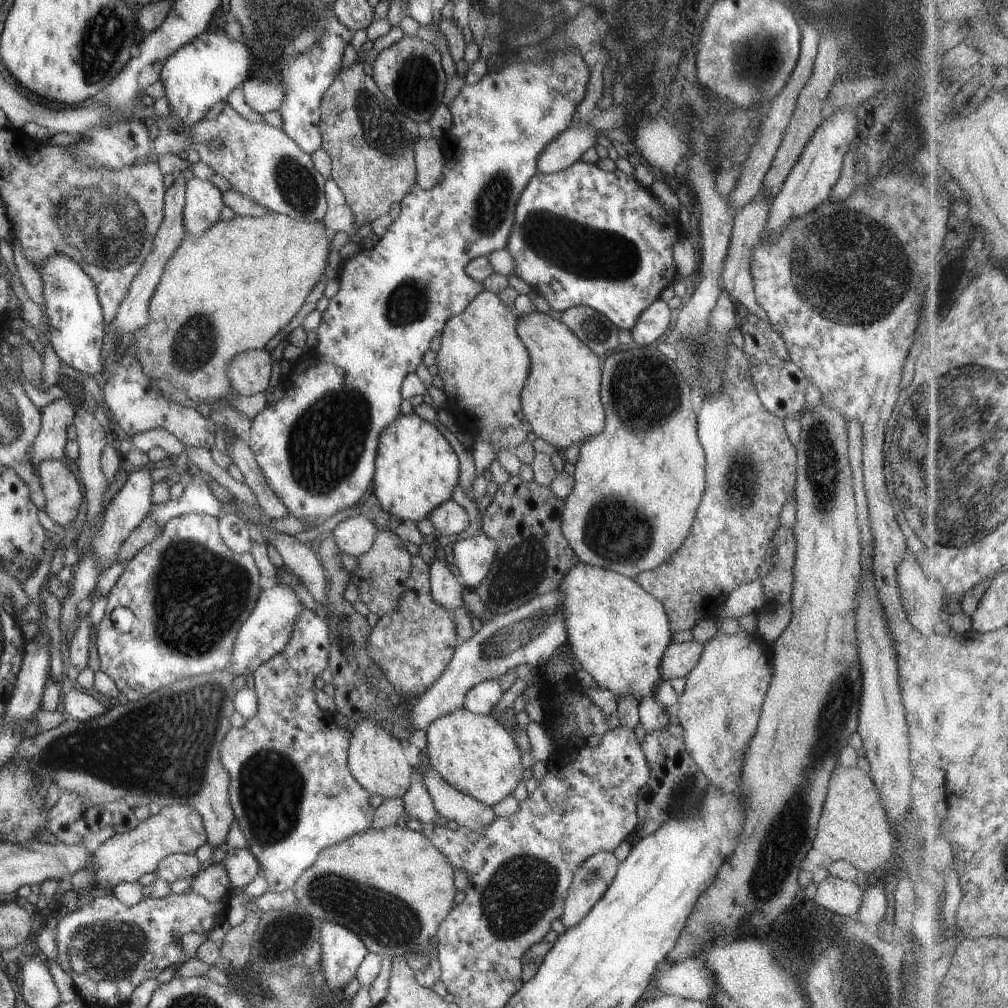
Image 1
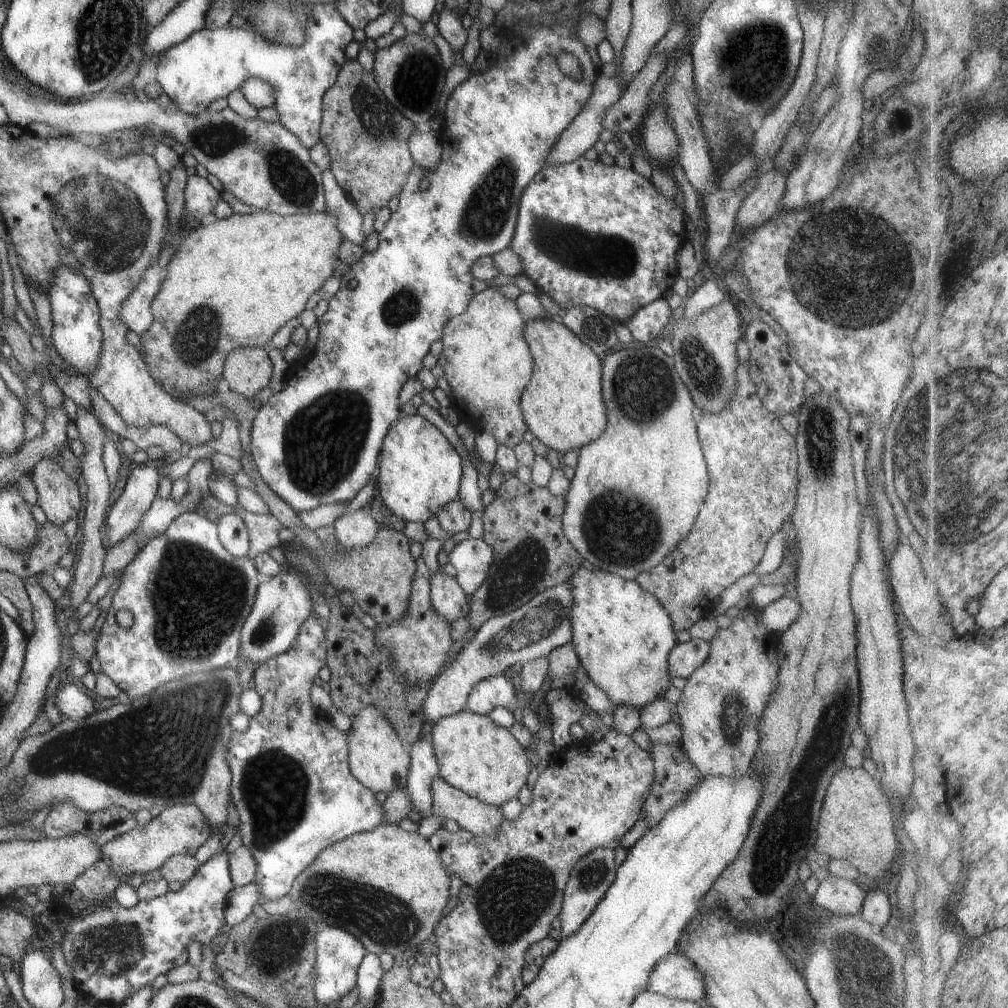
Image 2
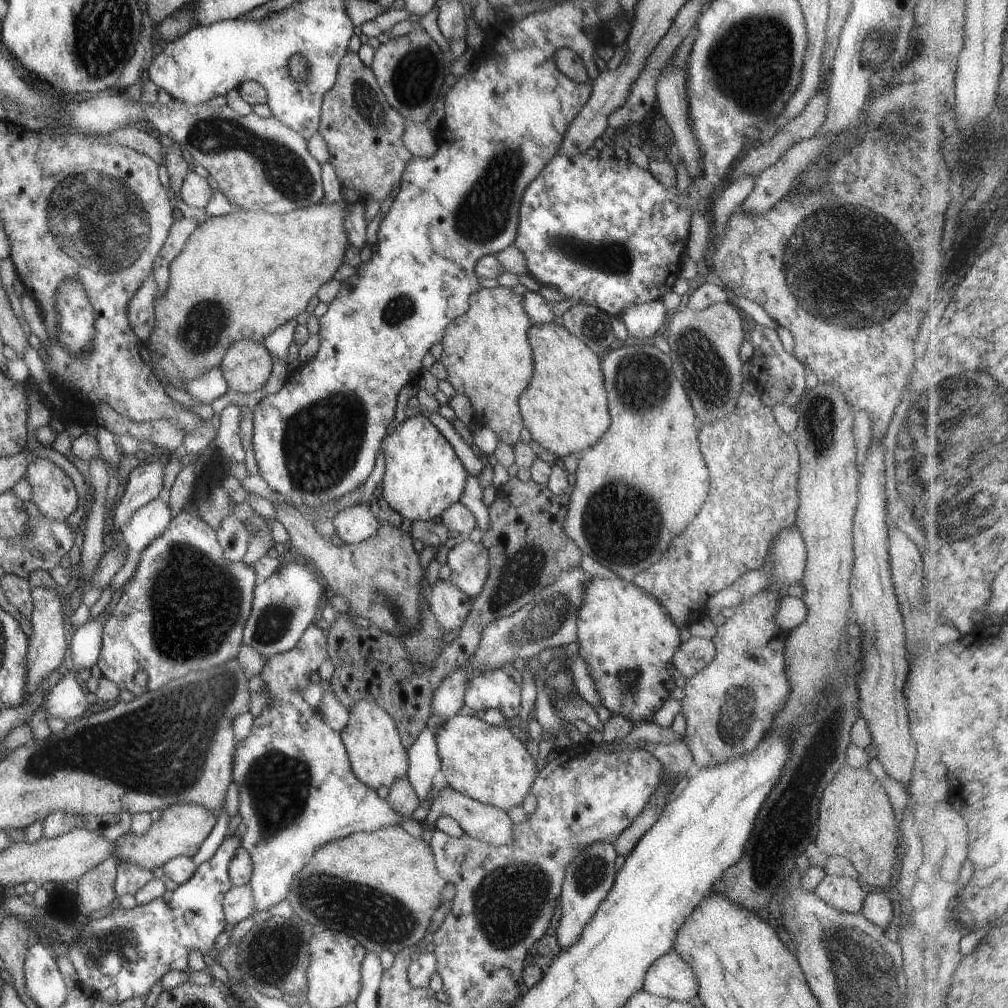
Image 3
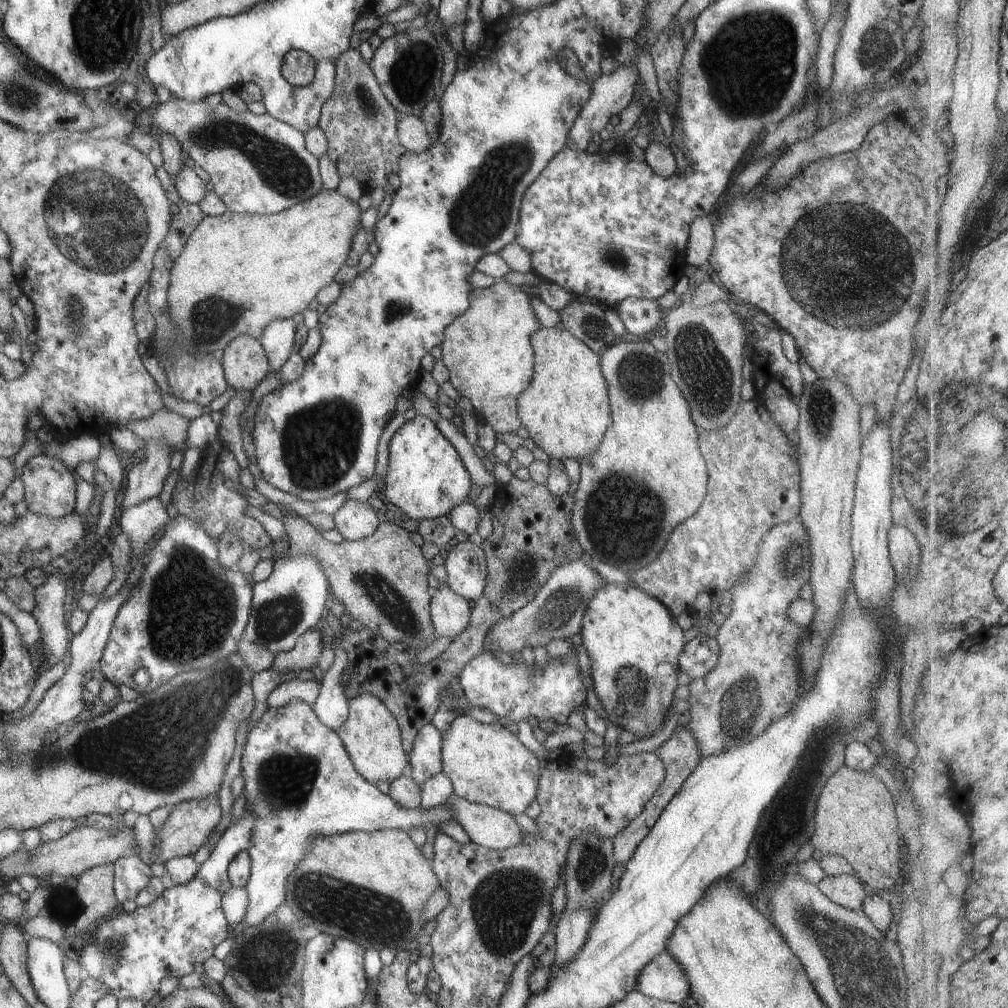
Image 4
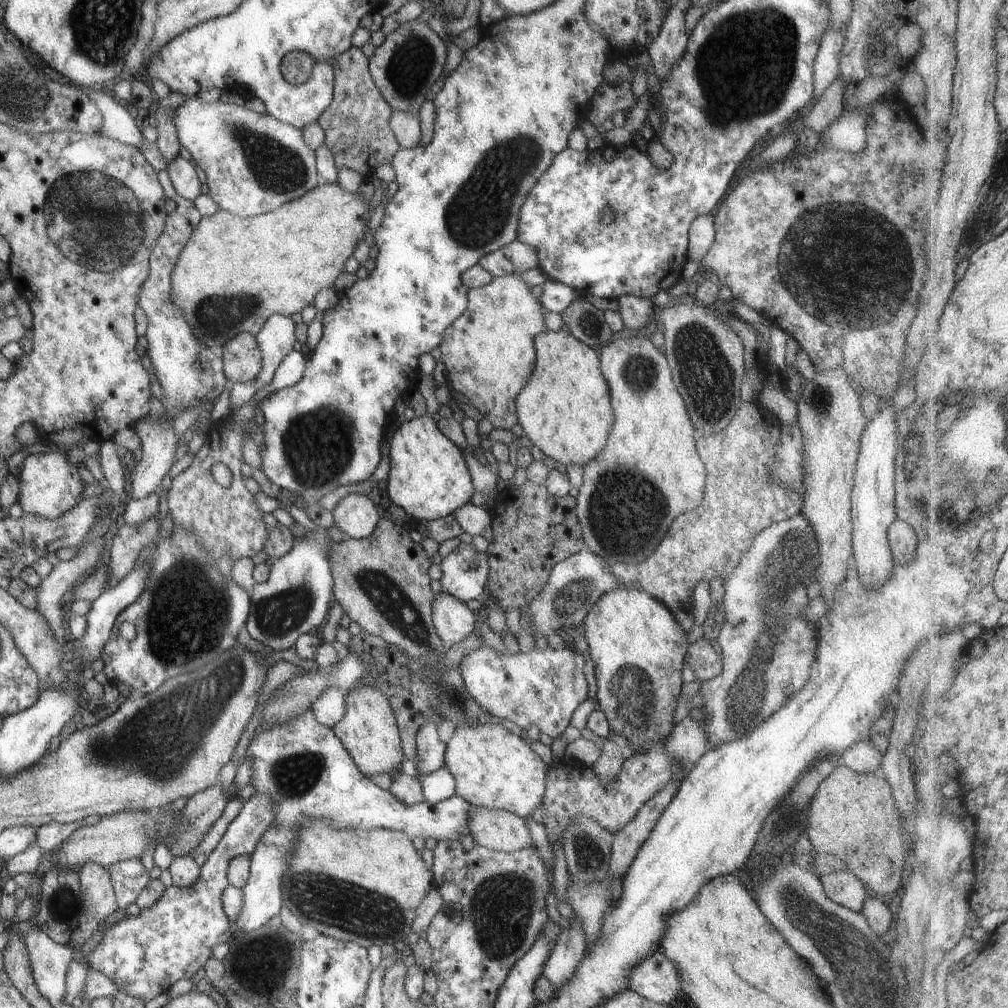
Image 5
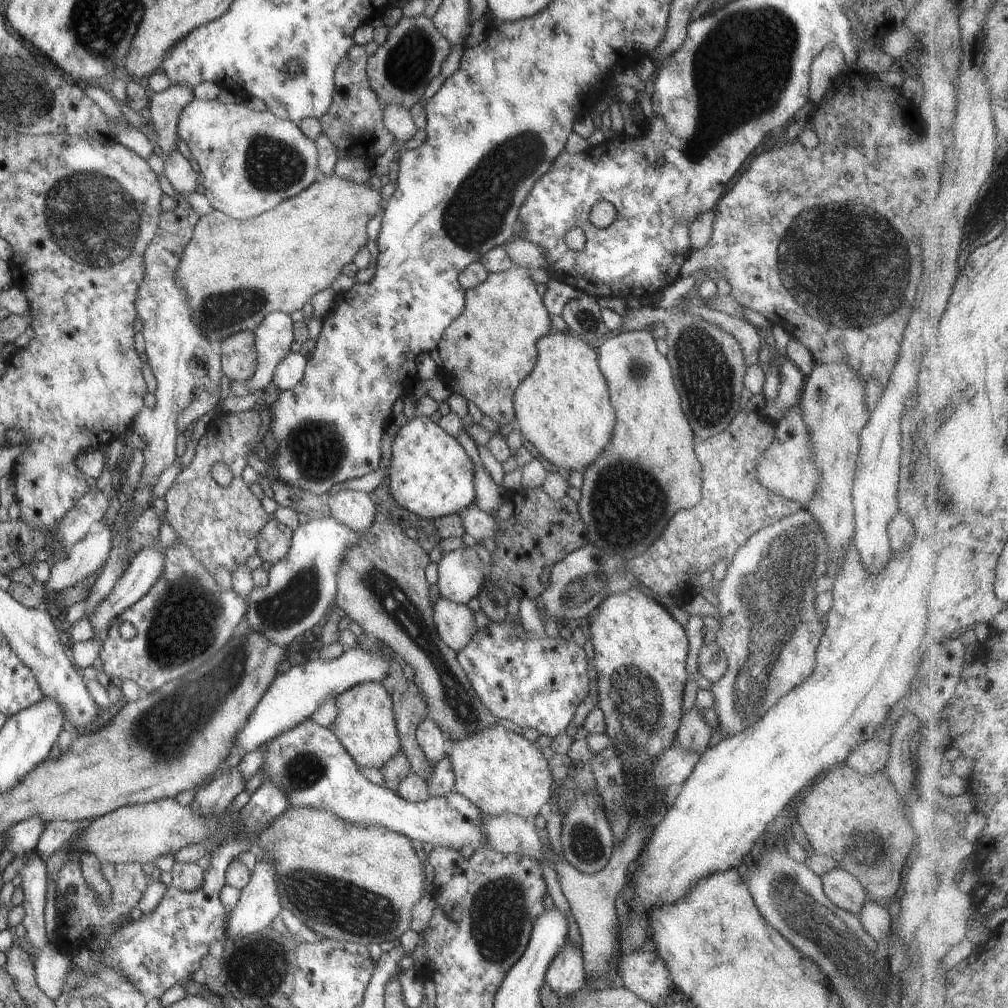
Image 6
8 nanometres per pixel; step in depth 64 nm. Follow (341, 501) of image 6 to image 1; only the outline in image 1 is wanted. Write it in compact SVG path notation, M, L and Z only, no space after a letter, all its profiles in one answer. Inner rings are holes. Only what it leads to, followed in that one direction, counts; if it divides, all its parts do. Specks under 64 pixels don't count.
M361 510L356 517L348 517L336 525L332 535L341 552L354 559L372 548L377 529Z

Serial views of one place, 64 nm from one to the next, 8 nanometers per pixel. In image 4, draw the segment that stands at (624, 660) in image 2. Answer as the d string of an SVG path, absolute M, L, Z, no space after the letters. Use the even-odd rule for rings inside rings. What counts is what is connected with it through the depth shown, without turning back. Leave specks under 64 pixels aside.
M606 583L590 599L581 640L591 662L593 690L607 717L642 738L659 731L678 686L679 654L686 639L668 607L632 583Z

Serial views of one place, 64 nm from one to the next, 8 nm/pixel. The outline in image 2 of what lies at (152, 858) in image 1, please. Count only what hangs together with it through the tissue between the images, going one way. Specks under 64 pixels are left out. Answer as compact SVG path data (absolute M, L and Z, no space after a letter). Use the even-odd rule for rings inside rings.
M178 804L163 807L159 817L152 818L144 827L134 827L109 840L99 850L99 858L110 865L111 872L119 879L133 874L144 875L159 869L168 857L177 854L194 856L211 834L210 823L198 806Z

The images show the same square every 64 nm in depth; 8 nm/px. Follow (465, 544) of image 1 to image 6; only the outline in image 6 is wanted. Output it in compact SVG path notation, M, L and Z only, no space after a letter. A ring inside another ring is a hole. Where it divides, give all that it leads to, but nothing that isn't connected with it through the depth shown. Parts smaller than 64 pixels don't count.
M467 545L444 553L437 564L439 596L465 605L480 592L488 572L476 549Z

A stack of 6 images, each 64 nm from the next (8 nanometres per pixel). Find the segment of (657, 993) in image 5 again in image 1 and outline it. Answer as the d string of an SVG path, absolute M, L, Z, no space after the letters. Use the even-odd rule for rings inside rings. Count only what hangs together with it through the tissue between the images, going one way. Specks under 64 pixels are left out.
M687 958L683 961L664 959L657 964L652 978L654 986L662 995L674 995L695 1001L712 998L714 982L701 958Z

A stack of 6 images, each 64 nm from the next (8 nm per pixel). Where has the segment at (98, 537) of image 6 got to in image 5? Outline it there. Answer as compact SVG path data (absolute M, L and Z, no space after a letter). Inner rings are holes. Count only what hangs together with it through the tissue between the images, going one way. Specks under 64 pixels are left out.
M103 536L92 542L90 545L87 543L78 557L75 557L70 561L61 561L59 564L54 565L50 574L48 574L45 579L42 579L39 584L40 591L37 592L37 607L35 609L43 616L45 622L48 623L48 626L53 632L53 636L59 645L66 643L67 638L69 637L67 621L65 620L65 618L67 618L67 608L62 600L62 595L67 590L77 586L84 575L96 569L96 564L103 551L103 546Z

